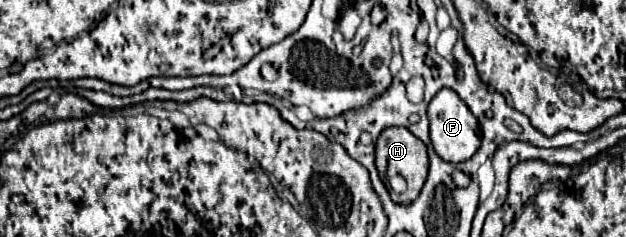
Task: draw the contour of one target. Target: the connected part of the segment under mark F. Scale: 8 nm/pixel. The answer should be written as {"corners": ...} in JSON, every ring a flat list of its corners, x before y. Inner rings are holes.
{"corners":[[440,89,432,101,428,103,428,119,430,119,430,141,434,151,448,163,462,163,470,159,480,143,482,143,482,131,478,119,472,115,468,105,458,97,452,89]]}

